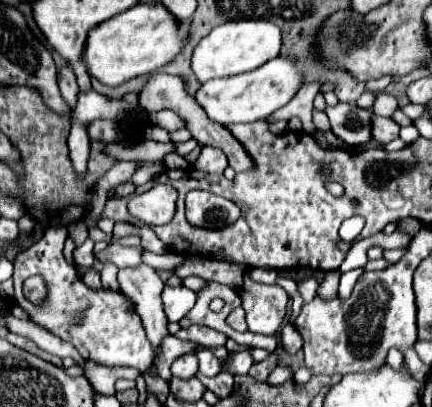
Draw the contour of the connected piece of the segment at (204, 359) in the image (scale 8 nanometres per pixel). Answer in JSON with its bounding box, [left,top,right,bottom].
[198,349,222,377]

